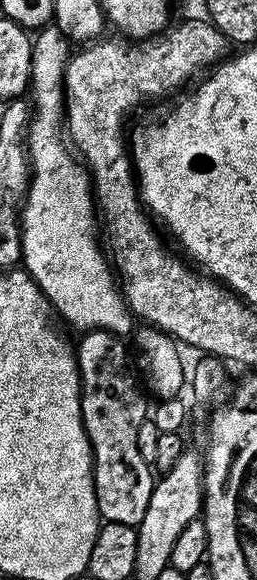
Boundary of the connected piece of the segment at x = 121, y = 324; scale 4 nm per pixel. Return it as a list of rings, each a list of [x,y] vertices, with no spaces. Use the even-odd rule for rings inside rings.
[[[53,24],[37,31],[32,41],[34,51],[28,89],[29,97],[32,99],[32,113],[25,139],[29,151],[30,185],[20,209],[20,262],[31,280],[42,289],[43,298],[47,298],[61,321],[63,318],[64,321],[71,322],[78,332],[107,330],[110,334],[126,336],[126,333],[130,334],[132,330],[132,315],[126,306],[125,298],[122,297],[115,271],[100,245],[100,222],[96,217],[96,199],[90,175],[85,165],[75,157],[71,147],[64,141],[66,66],[72,57],[72,43]]]

